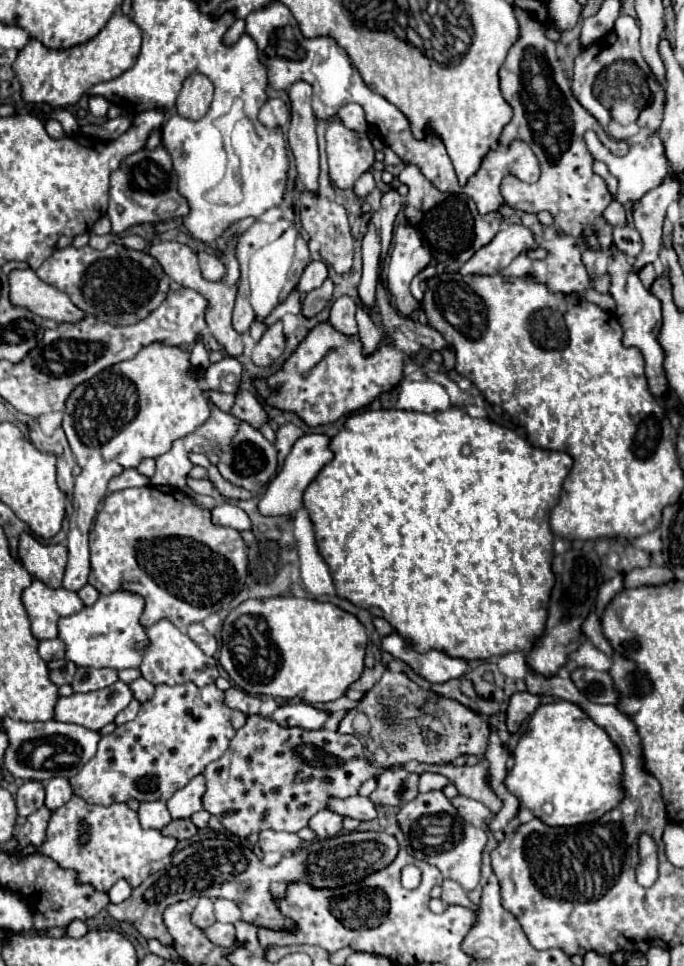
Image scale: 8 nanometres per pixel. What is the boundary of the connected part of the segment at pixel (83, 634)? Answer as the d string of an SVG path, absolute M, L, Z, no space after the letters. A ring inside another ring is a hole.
M116 590L100 596L96 604L84 606L80 612L58 620L58 638L66 644L66 658L84 668L138 668L150 640L140 624L144 598L128 590Z

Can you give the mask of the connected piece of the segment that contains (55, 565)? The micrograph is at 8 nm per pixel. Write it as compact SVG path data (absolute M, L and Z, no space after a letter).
M30 532L20 534L18 556L24 568L50 588L60 588L64 568L68 562L68 550L64 544L42 544Z

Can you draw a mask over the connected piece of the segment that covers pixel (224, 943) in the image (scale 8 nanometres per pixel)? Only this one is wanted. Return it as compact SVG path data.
M216 922L212 924L210 928L204 930L206 938L216 944L216 946L222 946L222 948L232 948L236 946L236 936L234 936L234 924L222 924L222 922Z

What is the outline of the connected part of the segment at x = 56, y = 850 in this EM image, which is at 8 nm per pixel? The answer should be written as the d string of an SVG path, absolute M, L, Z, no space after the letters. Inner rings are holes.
M72 796L62 808L54 810L50 820L48 820L48 832L46 840L40 846L24 846L14 852L14 856L24 858L30 854L42 854L52 858L60 868L70 868L78 874L80 884L92 884L100 892L110 892L110 888L116 884L116 880L124 878L132 888L140 886L152 872L152 862L169 863L169 860L160 860L164 856L170 856L176 848L176 840L170 836L164 836L160 830L146 830L138 822L138 814L128 808L128 804L110 804L110 806L92 806L84 802L78 796ZM80 820L86 820L90 826L90 840L86 846L78 846L78 836L80 836Z

